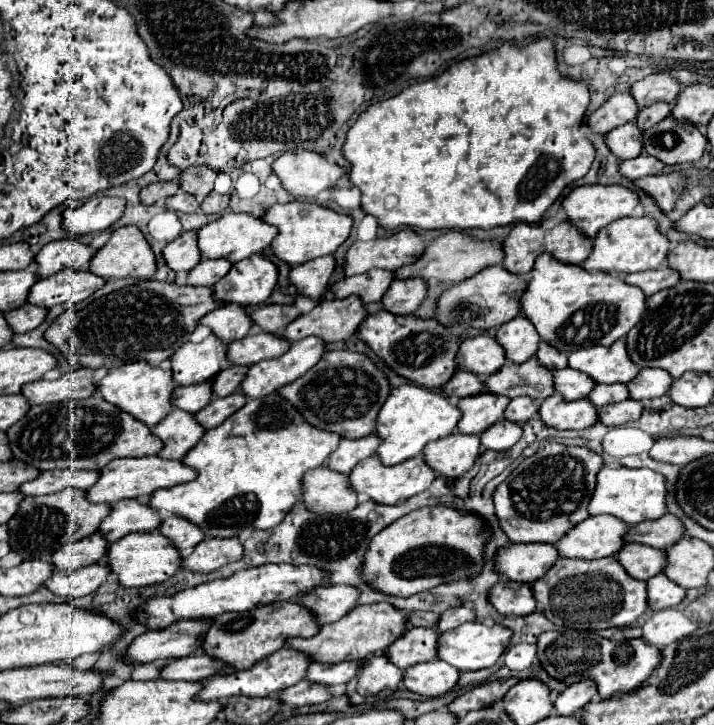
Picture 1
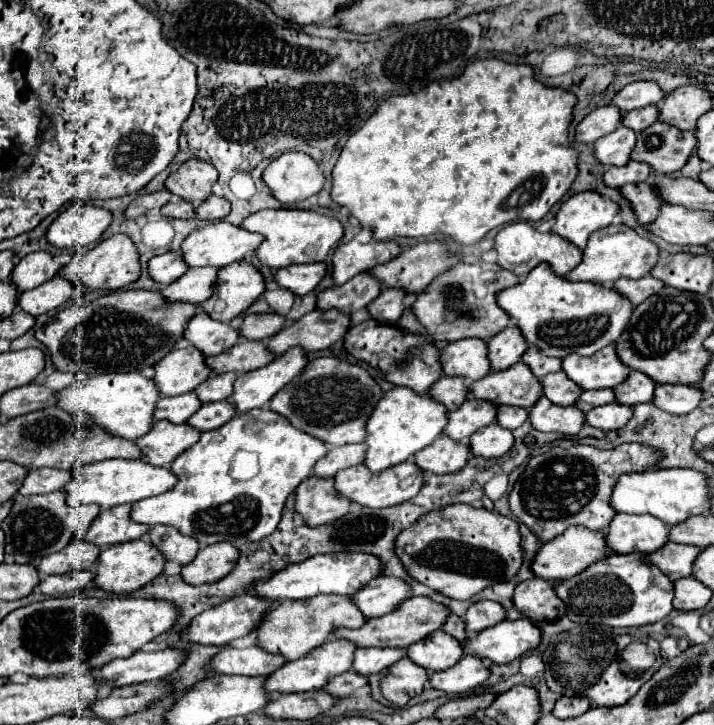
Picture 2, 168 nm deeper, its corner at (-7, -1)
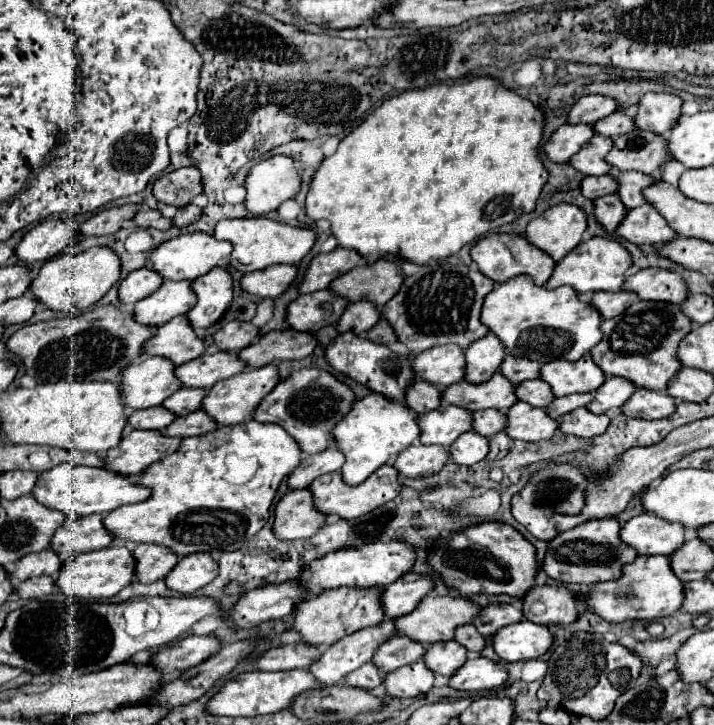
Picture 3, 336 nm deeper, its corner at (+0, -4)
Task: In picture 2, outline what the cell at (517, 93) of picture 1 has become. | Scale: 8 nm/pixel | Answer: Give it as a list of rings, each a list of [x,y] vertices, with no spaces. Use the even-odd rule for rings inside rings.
[[[483,59],[469,63],[459,77],[453,79],[439,79],[429,83],[417,93],[397,95],[385,99],[377,111],[365,121],[365,125],[349,137],[345,143],[337,165],[333,169],[333,189],[331,199],[339,205],[349,207],[349,211],[361,221],[361,225],[373,227],[373,239],[383,241],[391,237],[425,237],[431,233],[443,233],[455,239],[461,245],[473,245],[481,241],[491,229],[503,227],[517,219],[523,221],[541,221],[551,207],[571,189],[573,181],[577,179],[577,155],[579,151],[569,141],[569,125],[573,121],[573,107],[575,95],[561,87],[547,87],[537,77],[531,65],[525,63],[507,63],[503,59]]]

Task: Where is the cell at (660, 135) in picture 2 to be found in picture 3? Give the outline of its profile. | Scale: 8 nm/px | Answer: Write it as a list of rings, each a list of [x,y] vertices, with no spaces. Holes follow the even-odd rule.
[[[634,128],[630,134],[618,136],[612,150],[606,154],[606,162],[618,170],[636,170],[642,174],[654,174],[668,156],[666,140],[654,132]]]

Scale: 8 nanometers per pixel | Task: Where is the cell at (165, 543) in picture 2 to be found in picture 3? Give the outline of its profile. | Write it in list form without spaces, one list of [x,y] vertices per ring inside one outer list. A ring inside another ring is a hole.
[[[136,544],[132,554],[136,560],[134,574],[136,574],[138,582],[142,582],[142,584],[150,584],[150,582],[166,578],[166,574],[178,562],[176,554],[172,554],[170,550],[166,550],[162,546],[154,546],[154,544]]]

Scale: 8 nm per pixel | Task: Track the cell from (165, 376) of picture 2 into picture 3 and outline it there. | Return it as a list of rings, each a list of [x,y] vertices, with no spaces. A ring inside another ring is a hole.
[[[150,356],[140,364],[130,364],[122,370],[120,392],[124,406],[140,410],[160,406],[168,396],[180,388],[180,380],[174,376],[174,364],[168,358]]]

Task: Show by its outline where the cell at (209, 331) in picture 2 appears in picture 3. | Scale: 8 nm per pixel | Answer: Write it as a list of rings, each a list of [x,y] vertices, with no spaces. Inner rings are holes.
[[[176,316],[170,322],[154,330],[154,334],[142,344],[146,356],[164,356],[180,366],[204,354],[204,342],[194,334],[184,316]]]

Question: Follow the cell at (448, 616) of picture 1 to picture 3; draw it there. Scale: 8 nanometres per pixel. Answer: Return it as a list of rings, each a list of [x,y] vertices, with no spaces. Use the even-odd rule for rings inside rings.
[[[490,604],[482,608],[478,618],[472,622],[482,636],[494,636],[500,628],[508,624],[516,624],[524,618],[522,610],[512,604]]]

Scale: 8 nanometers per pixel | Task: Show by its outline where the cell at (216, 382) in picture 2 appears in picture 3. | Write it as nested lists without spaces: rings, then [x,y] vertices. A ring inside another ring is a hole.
[[[180,388],[170,398],[166,398],[166,402],[162,402],[162,406],[166,410],[174,412],[176,416],[186,416],[188,412],[194,412],[200,408],[204,394],[206,392],[200,388]]]

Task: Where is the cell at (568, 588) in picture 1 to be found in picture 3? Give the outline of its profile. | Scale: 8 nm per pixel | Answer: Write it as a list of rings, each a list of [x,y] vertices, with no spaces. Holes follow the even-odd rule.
[[[638,556],[632,564],[626,564],[622,570],[620,580],[600,582],[594,584],[592,592],[582,594],[582,600],[588,608],[592,608],[598,616],[610,622],[624,622],[624,620],[658,620],[662,616],[670,616],[682,608],[684,602],[684,582],[676,578],[670,556]]]

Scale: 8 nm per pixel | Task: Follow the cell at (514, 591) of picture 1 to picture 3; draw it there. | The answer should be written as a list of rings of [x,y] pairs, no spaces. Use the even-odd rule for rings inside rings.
[[[534,586],[524,596],[524,618],[544,626],[570,626],[580,618],[580,598],[566,586]]]

